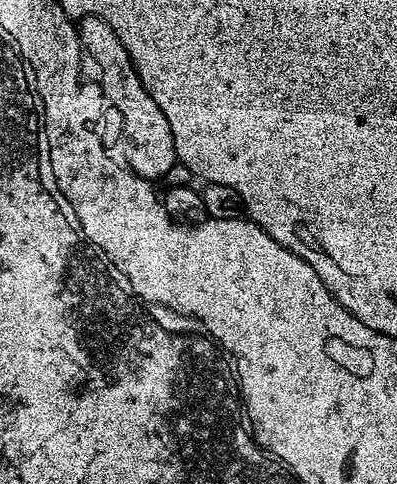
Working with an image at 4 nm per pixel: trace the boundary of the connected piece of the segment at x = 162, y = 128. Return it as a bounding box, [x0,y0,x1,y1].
[82,33,178,181]

